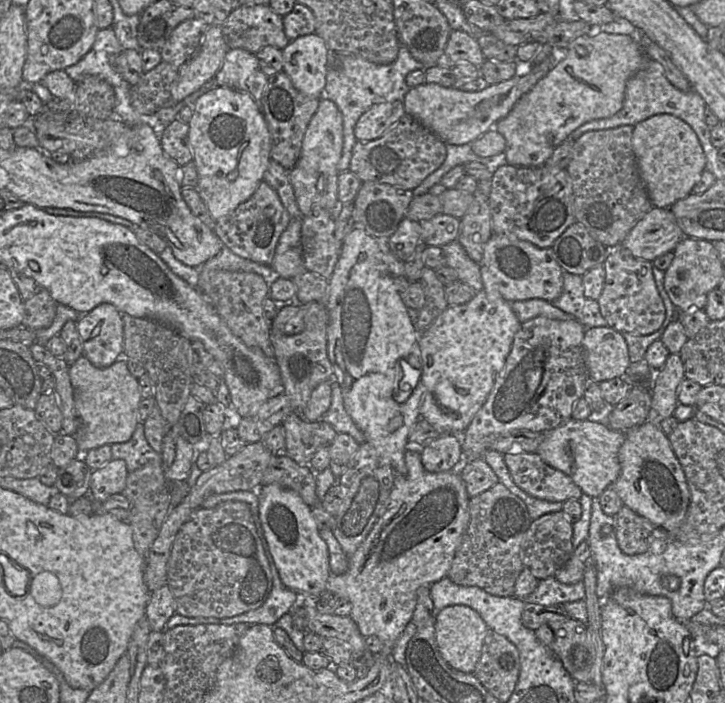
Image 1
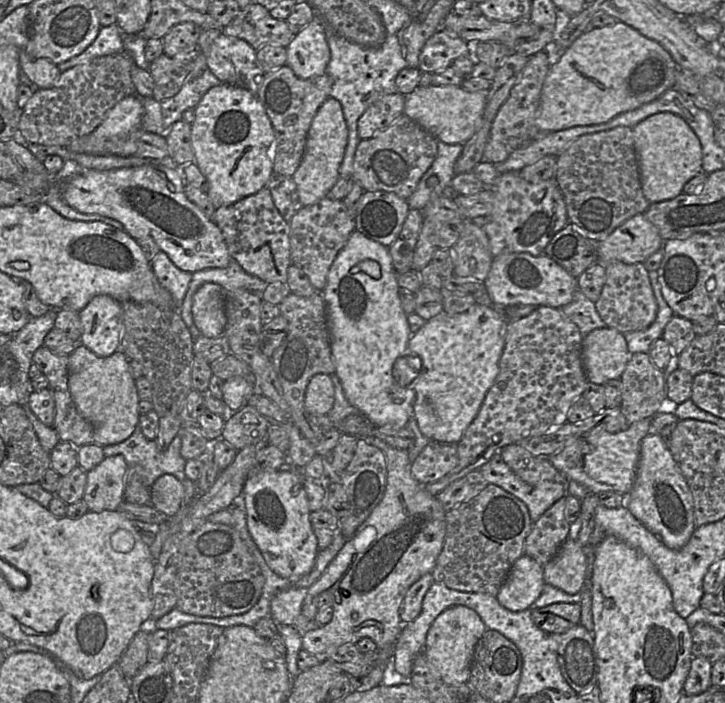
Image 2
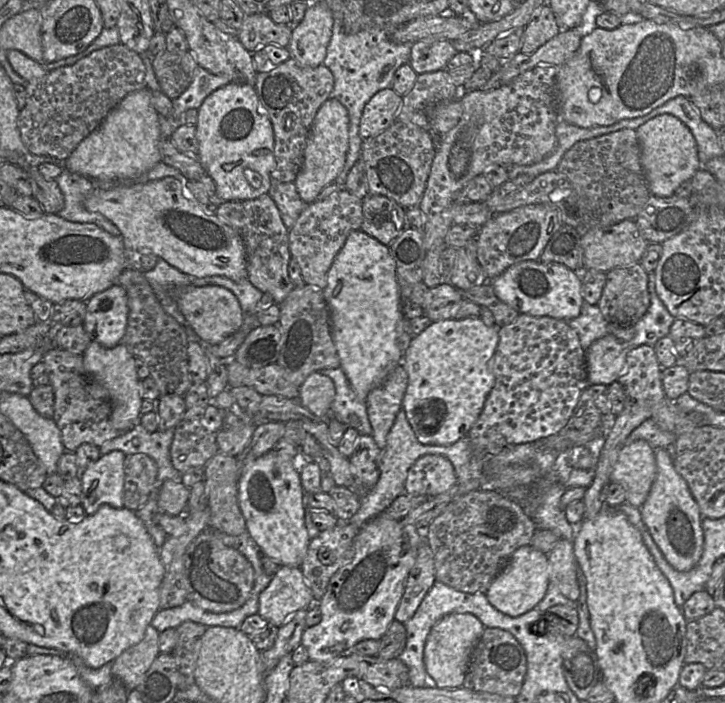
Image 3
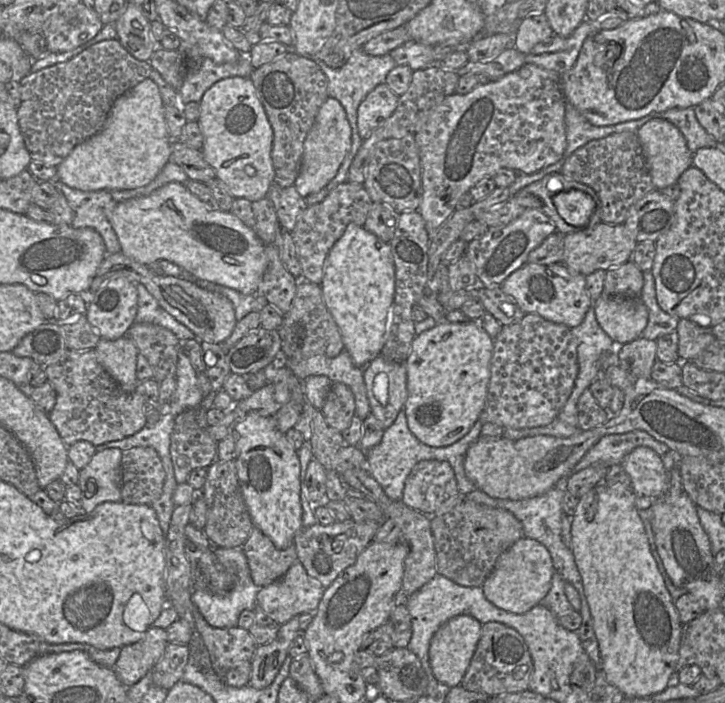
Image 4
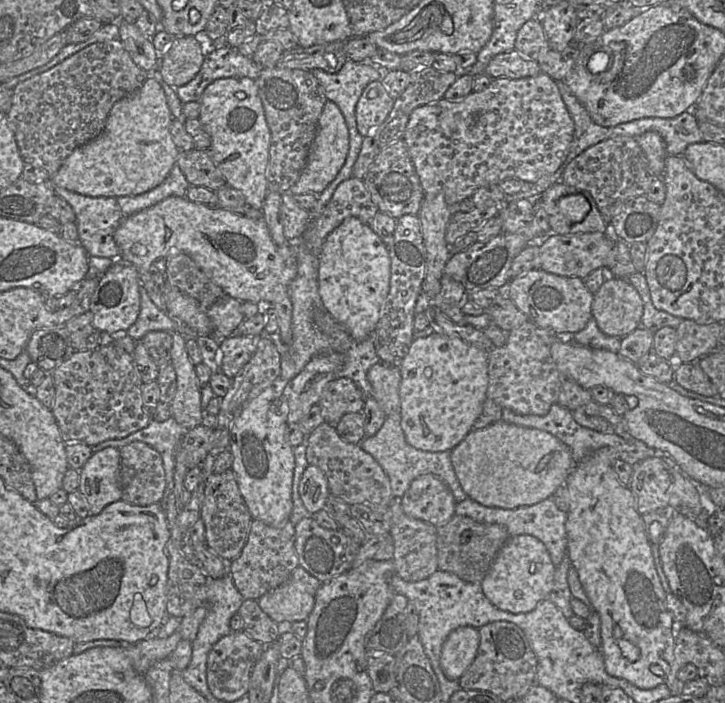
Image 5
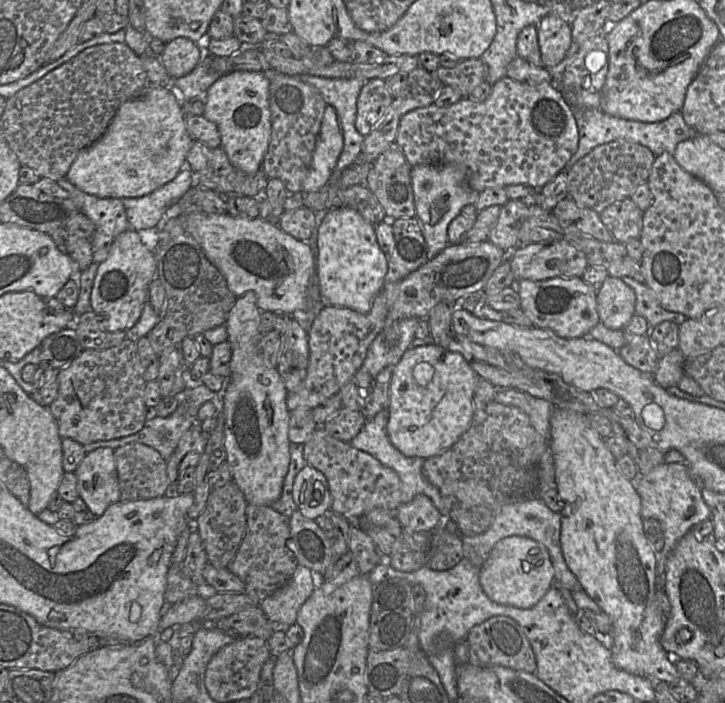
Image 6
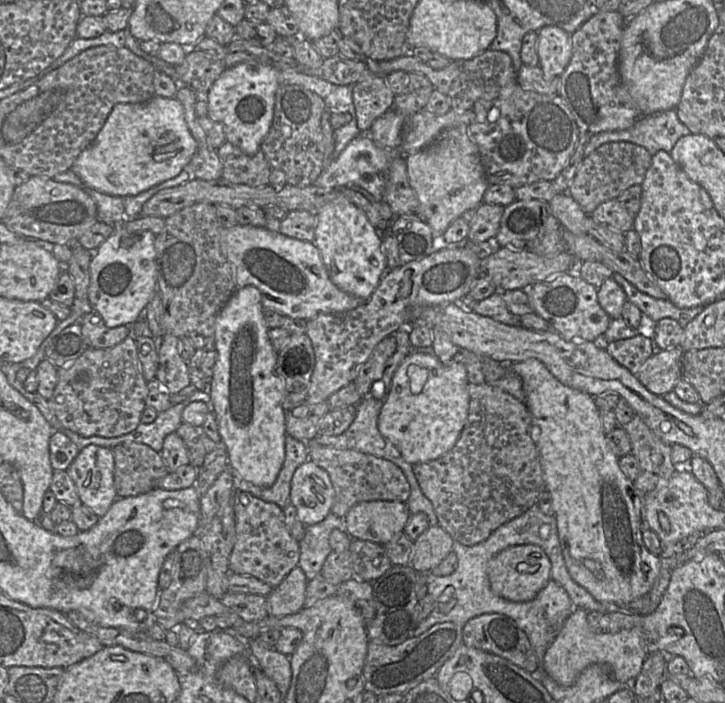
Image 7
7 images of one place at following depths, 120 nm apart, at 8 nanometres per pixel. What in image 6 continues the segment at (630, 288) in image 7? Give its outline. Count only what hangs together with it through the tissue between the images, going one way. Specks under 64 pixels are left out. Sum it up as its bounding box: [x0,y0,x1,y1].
[622,276,688,328]

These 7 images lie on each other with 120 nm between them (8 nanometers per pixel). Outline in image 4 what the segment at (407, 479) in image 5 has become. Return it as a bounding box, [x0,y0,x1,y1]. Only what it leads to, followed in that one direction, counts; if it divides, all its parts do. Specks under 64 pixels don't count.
[366,409,482,501]

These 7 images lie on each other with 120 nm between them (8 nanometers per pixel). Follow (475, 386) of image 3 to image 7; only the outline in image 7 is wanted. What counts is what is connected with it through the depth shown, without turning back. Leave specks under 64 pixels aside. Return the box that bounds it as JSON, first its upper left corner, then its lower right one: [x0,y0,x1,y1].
[378,353,468,465]

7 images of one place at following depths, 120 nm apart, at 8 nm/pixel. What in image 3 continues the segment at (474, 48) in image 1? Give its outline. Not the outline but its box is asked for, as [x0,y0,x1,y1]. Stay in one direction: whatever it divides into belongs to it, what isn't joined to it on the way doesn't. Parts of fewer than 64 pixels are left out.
[408,39,457,75]

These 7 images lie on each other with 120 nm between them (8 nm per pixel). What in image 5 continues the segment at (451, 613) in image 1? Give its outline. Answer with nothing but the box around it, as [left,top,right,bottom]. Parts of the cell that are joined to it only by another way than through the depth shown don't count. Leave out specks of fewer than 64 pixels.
[440,626,478,681]

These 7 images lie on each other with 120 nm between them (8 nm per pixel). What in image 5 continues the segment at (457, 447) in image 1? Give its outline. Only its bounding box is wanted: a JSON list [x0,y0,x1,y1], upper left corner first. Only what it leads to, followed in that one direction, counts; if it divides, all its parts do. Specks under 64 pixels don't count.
[400,474,456,527]

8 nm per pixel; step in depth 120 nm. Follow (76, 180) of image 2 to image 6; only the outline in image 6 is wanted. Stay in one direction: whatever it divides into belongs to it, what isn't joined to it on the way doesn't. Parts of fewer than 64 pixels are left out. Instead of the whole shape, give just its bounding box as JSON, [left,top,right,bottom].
[176,209,316,314]

